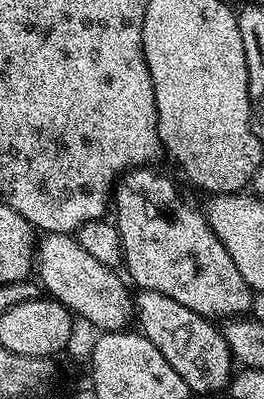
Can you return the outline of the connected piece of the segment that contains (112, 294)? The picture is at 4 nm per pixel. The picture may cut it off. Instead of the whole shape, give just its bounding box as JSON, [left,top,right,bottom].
[35,233,133,332]

